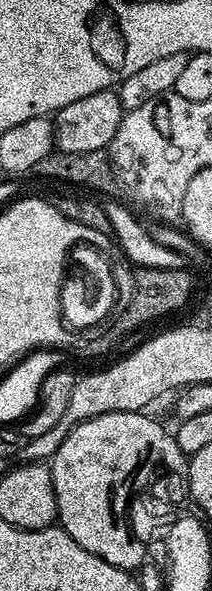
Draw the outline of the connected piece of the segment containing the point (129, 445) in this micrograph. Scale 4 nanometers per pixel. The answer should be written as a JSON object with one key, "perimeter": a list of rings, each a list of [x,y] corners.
{"perimeter":[[[130,410],[93,416],[73,427],[49,460],[59,509],[58,525],[85,552],[101,556],[105,564],[132,572],[142,567],[147,556],[145,542],[132,542],[123,529],[123,478],[131,474],[135,462],[155,462],[155,466],[163,462],[163,466],[171,466],[175,474],[173,485],[183,490],[183,469],[189,465],[188,455],[181,452],[174,433],[154,422],[147,412]]]}

